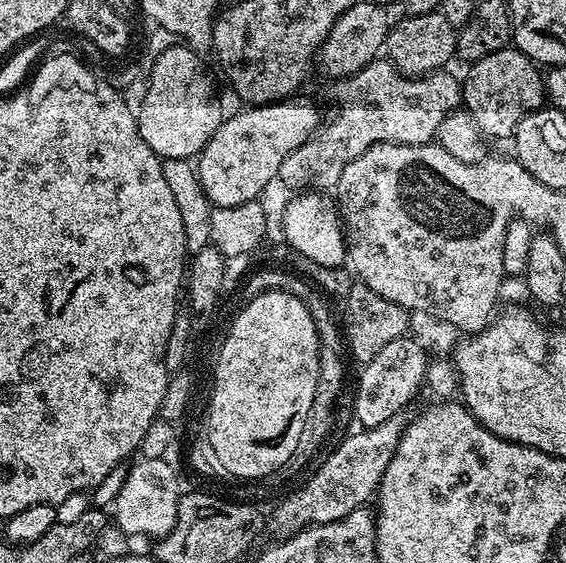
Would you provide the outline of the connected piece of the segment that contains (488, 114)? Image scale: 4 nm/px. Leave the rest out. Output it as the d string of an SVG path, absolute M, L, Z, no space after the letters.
M507 46L504 50L496 50L496 54L488 54L484 58L473 61L466 72L466 80L461 81L462 104L465 111L476 118L476 126L487 138L494 136L513 137L520 118L529 112L543 107L548 93L544 76L539 65L530 60L519 48Z

